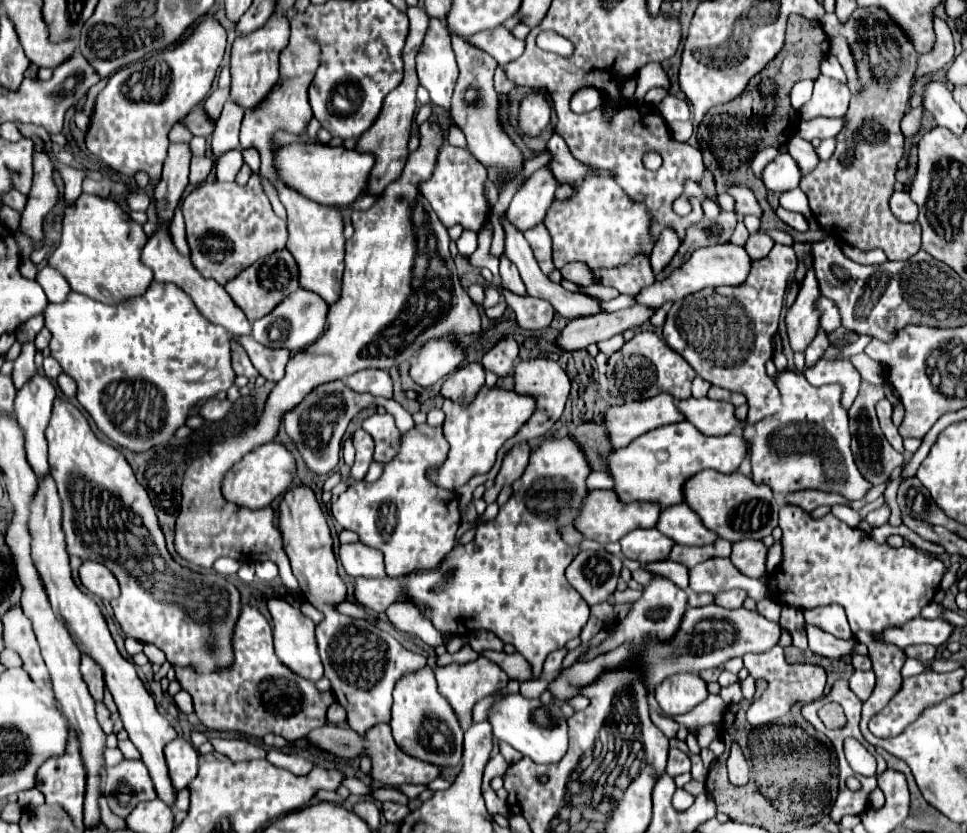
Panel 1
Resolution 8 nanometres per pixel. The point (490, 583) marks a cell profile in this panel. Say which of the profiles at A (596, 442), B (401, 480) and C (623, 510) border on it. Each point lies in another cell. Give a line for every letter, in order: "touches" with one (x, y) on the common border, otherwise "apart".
A: touches (582, 449)
B: touches (422, 569)
C: touches (581, 507)

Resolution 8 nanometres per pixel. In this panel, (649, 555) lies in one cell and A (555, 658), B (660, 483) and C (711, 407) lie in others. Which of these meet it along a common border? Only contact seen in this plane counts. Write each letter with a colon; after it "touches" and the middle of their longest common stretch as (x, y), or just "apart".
A: apart
B: apart
C: apart

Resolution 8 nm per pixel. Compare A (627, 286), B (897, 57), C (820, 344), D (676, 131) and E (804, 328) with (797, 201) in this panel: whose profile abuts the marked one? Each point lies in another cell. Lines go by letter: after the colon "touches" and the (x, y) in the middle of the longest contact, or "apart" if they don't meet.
A: apart
B: touches (807, 199)
C: apart
D: apart
E: apart

